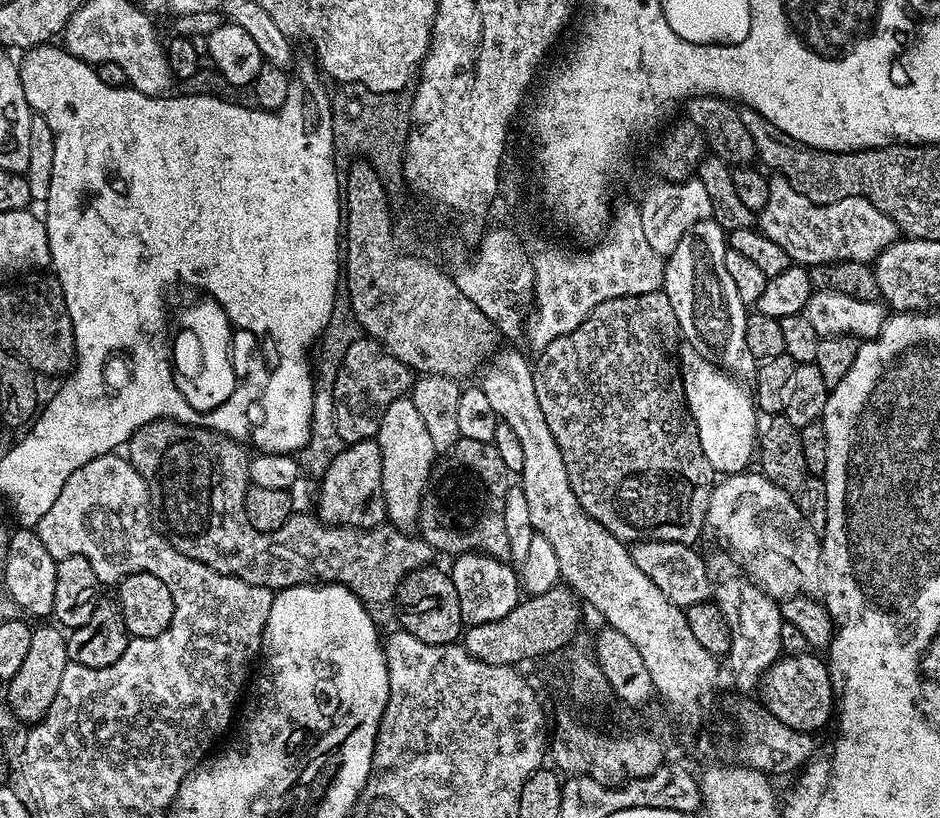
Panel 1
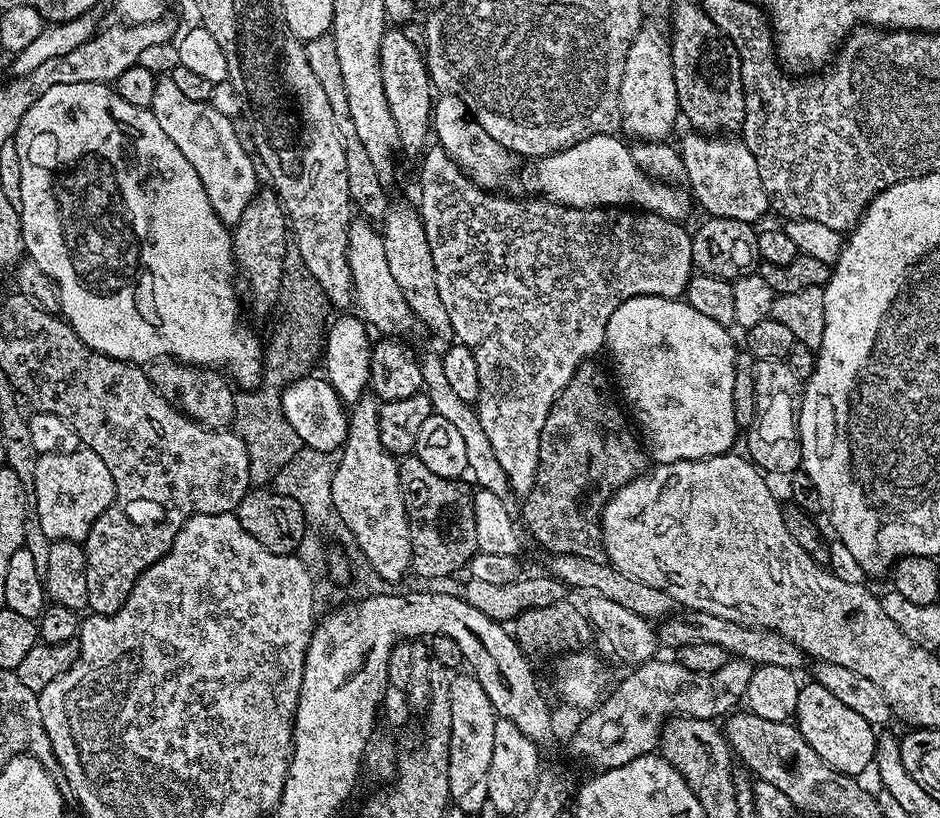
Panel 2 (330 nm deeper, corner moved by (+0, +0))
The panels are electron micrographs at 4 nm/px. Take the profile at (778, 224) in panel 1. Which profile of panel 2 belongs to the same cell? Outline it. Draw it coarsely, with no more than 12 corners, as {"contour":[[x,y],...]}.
{"contour":[[690,132],[678,151],[709,217],[770,212],[743,139]]}

